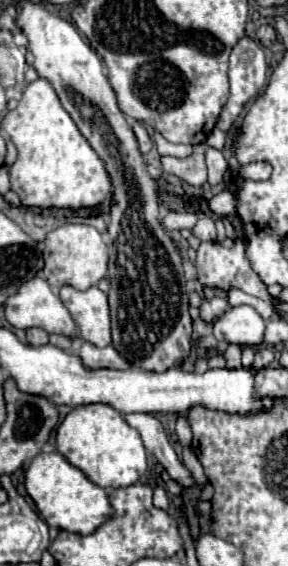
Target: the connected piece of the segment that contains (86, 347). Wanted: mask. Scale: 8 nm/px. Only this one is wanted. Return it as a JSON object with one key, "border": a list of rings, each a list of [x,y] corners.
{"border":[[[83,343],[79,349],[79,357],[83,357],[85,365],[91,367],[111,367],[111,369],[129,369],[131,363],[127,359],[123,359],[113,345],[107,345],[103,349],[91,345],[91,343]]]}

